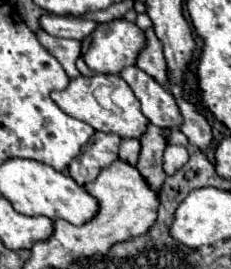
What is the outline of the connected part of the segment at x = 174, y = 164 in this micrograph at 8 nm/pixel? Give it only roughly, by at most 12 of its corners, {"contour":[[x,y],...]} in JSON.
{"contour":[[166,145],[164,171],[174,175],[188,161],[188,149]]}

